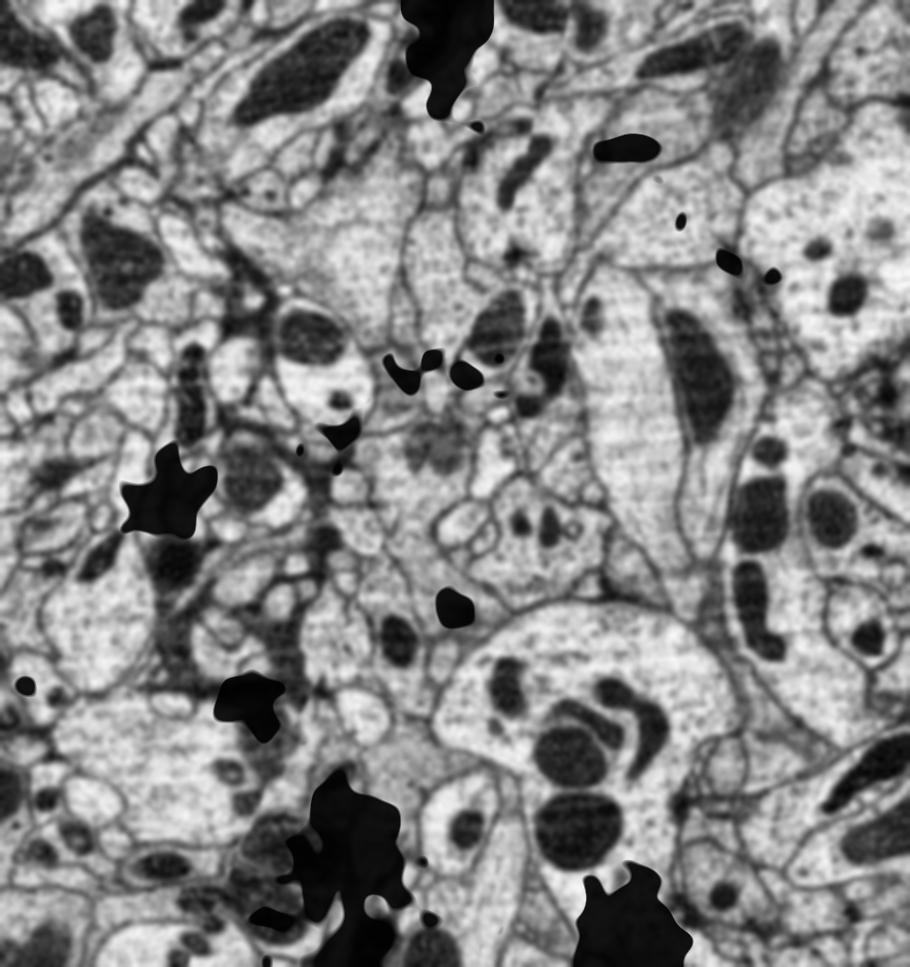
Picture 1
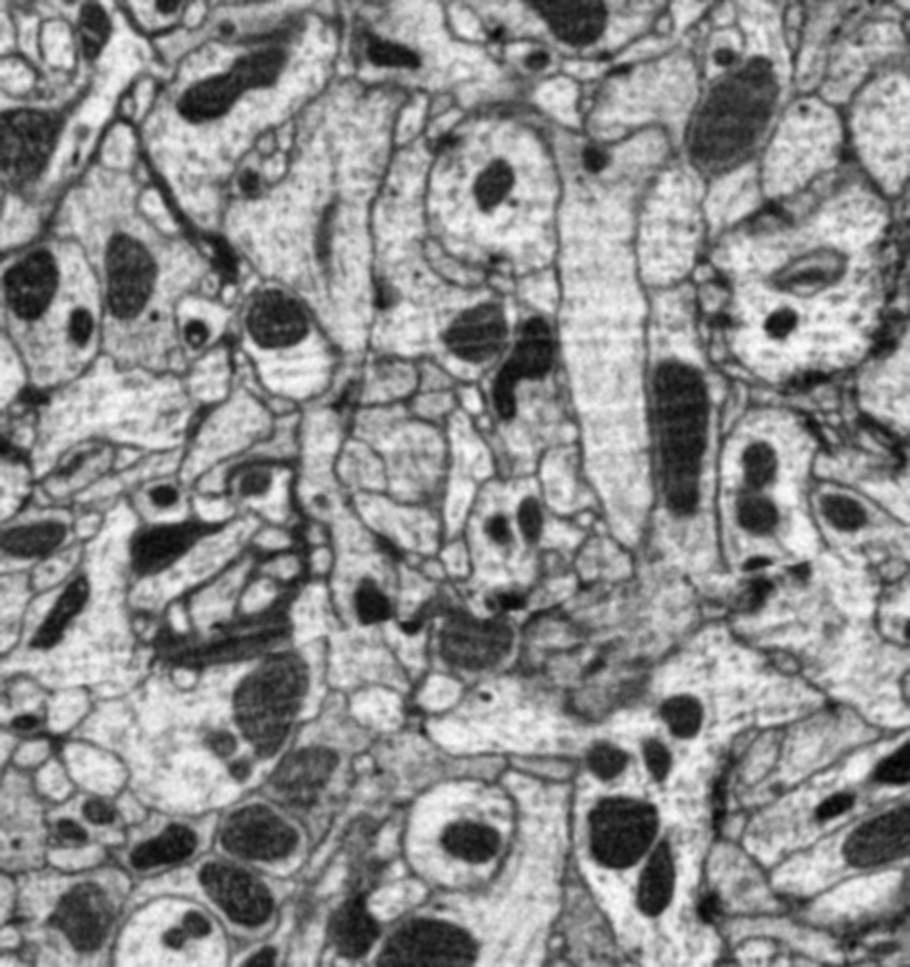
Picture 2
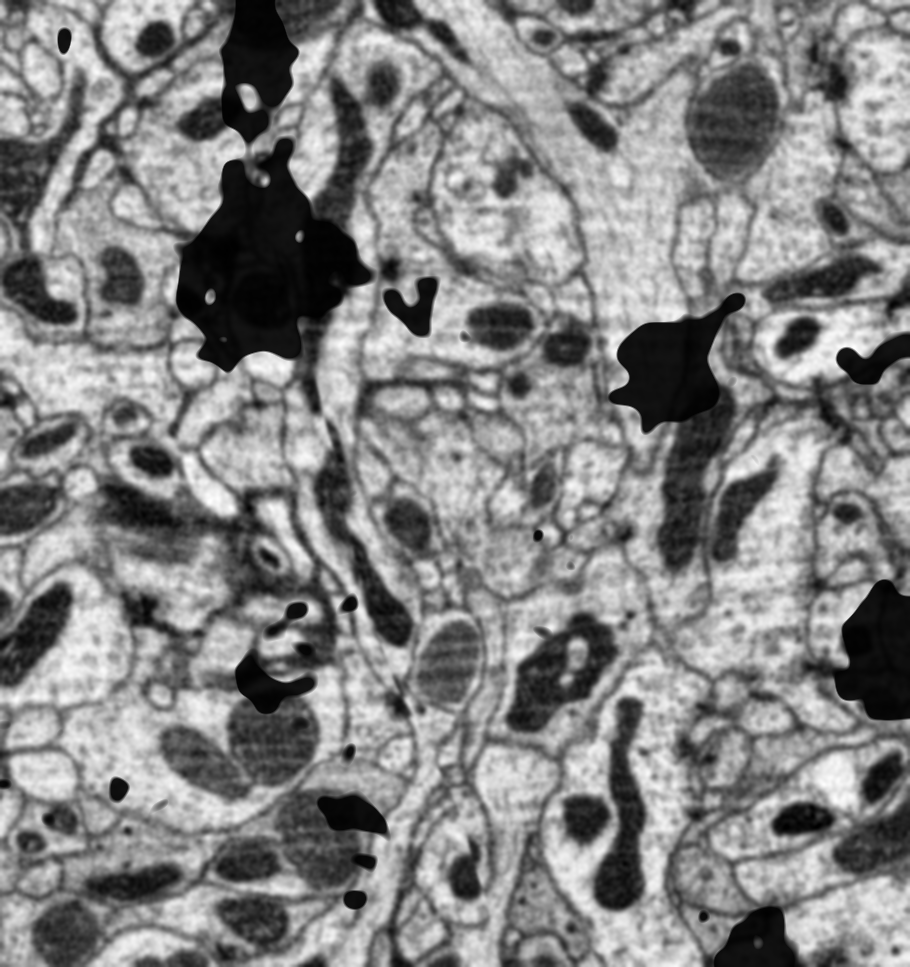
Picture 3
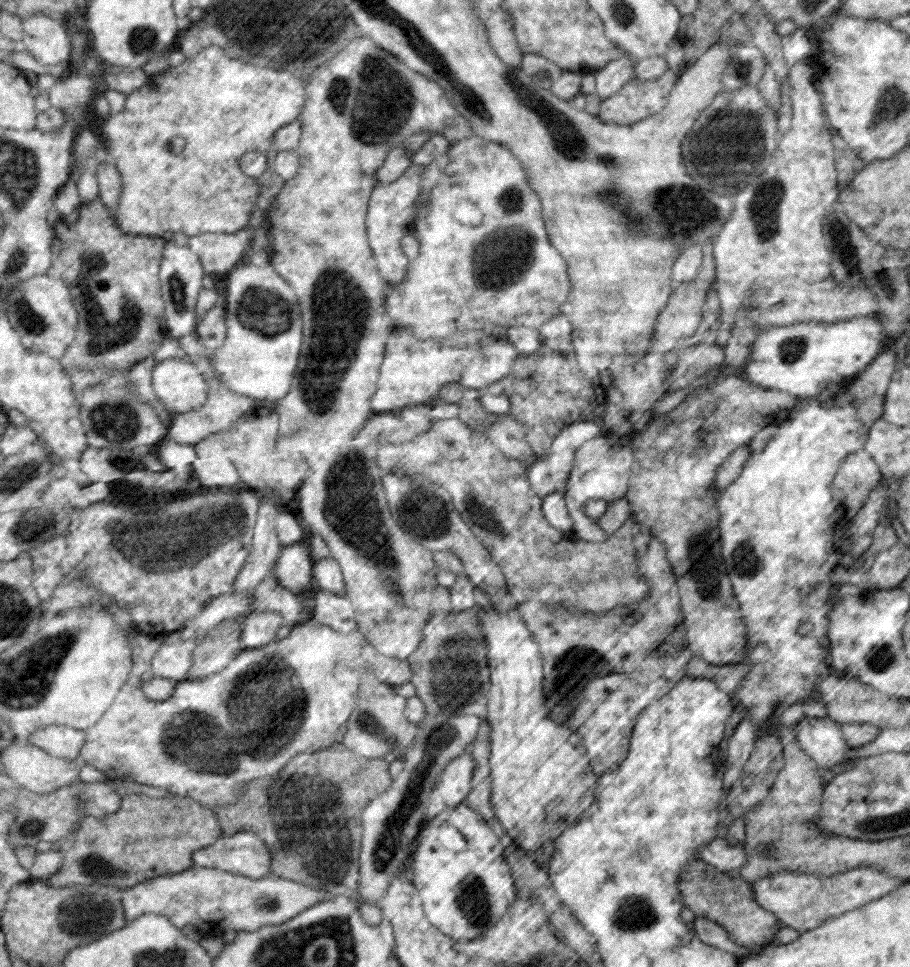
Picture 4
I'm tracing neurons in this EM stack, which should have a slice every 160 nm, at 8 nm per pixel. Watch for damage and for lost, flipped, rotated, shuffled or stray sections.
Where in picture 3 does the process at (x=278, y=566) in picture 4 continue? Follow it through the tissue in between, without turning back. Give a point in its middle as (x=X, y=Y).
(x=276, y=515)

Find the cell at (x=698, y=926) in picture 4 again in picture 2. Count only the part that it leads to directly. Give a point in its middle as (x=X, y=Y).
(x=820, y=945)

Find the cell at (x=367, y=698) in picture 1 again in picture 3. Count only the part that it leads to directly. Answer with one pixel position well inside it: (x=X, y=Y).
(x=395, y=757)

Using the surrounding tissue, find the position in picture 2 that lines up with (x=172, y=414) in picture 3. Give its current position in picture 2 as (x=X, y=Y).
(x=175, y=441)

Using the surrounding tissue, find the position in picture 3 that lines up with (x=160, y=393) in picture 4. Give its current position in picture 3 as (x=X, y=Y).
(x=165, y=378)

